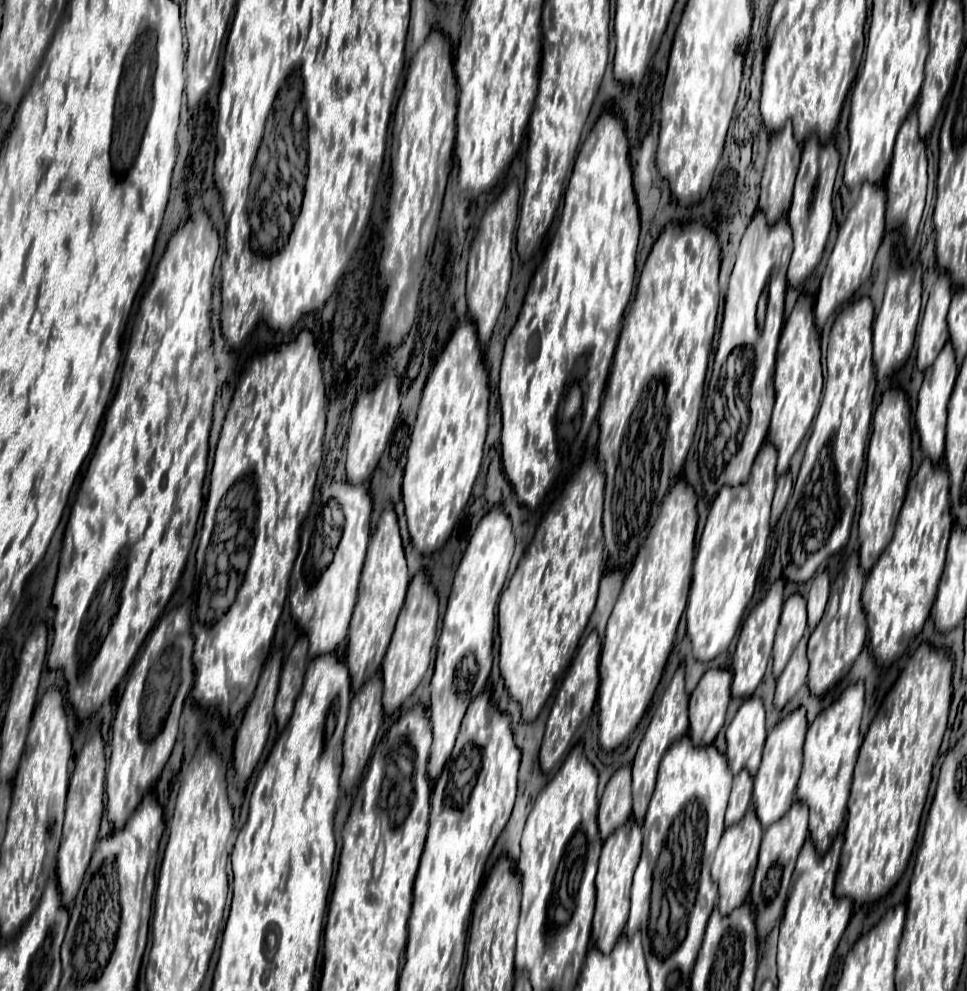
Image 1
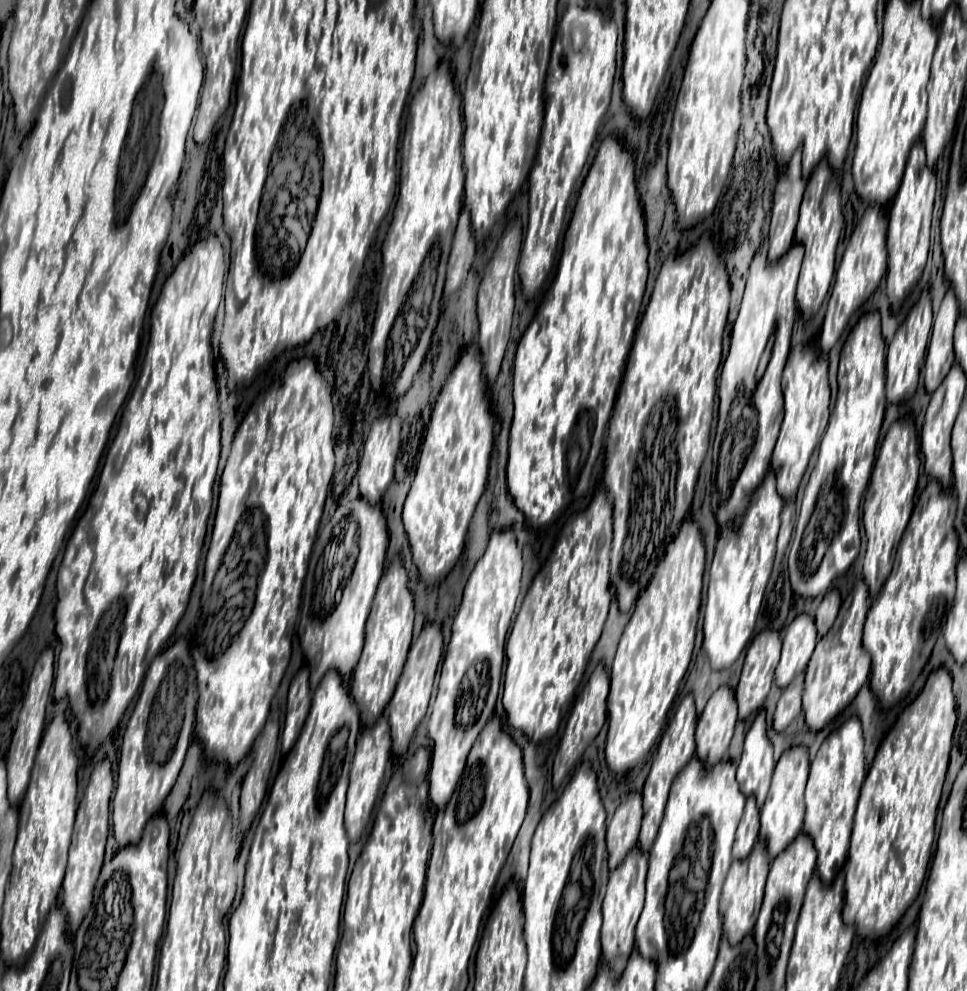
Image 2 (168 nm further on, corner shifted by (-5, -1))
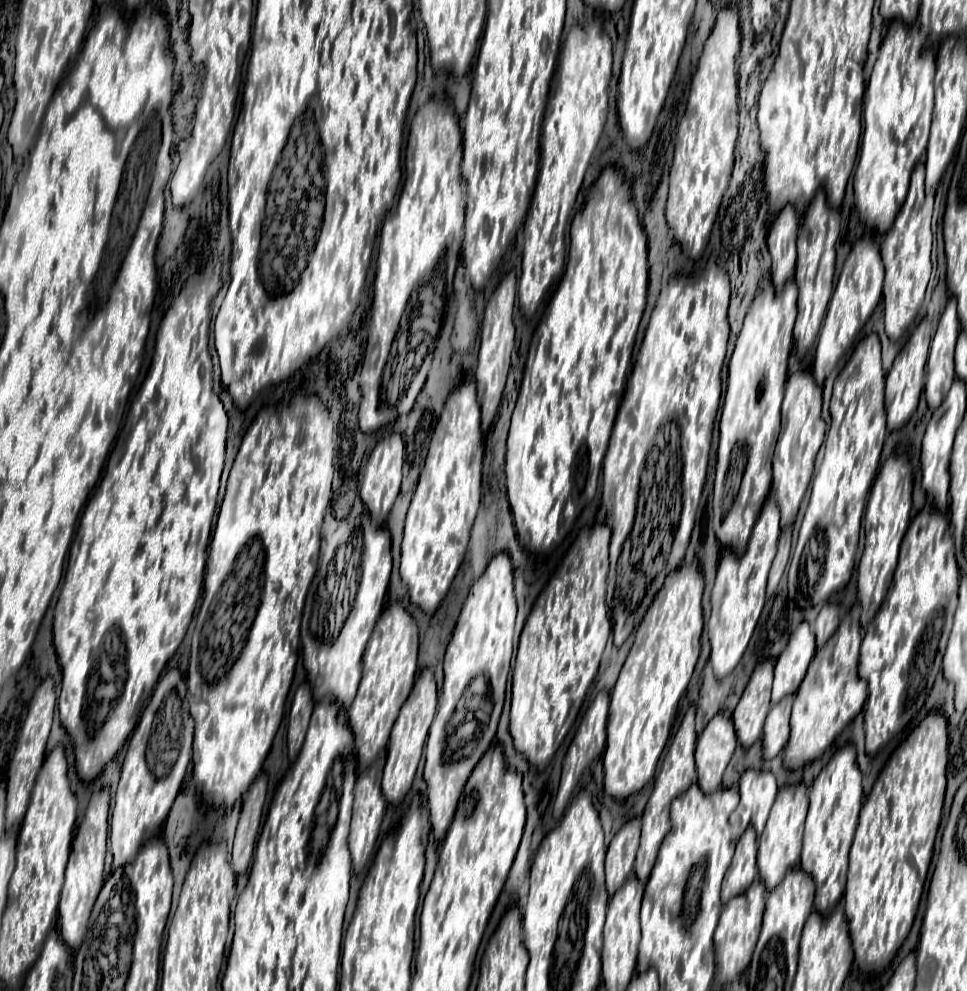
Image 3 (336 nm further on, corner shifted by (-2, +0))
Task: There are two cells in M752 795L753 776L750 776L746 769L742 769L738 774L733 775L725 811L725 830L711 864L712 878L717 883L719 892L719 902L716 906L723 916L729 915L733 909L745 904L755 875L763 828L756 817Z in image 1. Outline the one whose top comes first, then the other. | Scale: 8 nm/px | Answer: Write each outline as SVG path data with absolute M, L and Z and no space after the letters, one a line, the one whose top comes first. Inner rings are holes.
M746 769L733 775L731 791L725 811L725 826L737 824L745 817L753 795L753 776Z
M750 802L742 820L738 821L737 824L725 826L713 857L713 864L711 864L712 878L717 883L719 892L719 902L717 902L716 906L723 916L729 915L729 913L733 912L733 909L745 904L745 901L749 898L762 834L762 824L756 817L753 802Z

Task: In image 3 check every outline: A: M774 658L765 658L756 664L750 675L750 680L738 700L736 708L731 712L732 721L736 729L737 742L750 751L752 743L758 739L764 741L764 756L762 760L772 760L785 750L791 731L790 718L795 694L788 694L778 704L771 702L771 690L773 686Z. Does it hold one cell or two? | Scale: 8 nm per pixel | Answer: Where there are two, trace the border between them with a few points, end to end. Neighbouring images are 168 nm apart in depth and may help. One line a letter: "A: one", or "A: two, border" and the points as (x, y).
A: two, border (772, 704), (768, 708), (762, 725), (761, 739)

